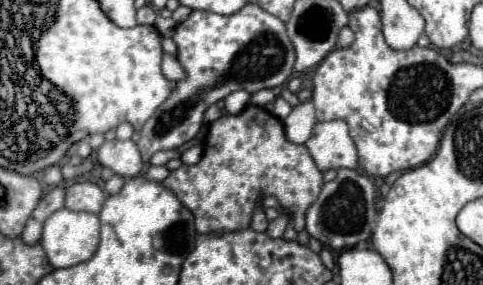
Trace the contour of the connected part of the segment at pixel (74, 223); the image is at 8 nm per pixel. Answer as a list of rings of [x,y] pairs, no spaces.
[[[60,209],[44,223],[44,233],[42,233],[40,243],[42,243],[42,247],[48,255],[50,265],[56,267],[56,269],[64,269],[64,267],[72,267],[72,265],[78,265],[82,261],[88,261],[94,255],[94,251],[98,249],[98,243],[100,243],[98,215]]]

